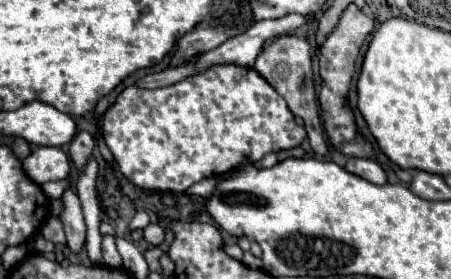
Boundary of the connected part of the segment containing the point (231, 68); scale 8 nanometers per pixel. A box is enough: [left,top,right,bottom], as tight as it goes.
[102,64,306,192]

